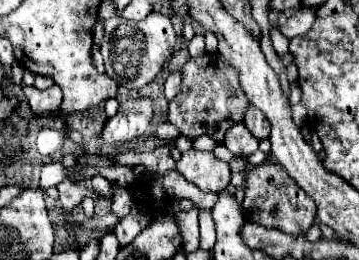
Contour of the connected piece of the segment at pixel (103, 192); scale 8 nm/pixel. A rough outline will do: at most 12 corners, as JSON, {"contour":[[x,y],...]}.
{"contour":[[99,175],[91,177],[97,195],[113,201],[111,183]]}

